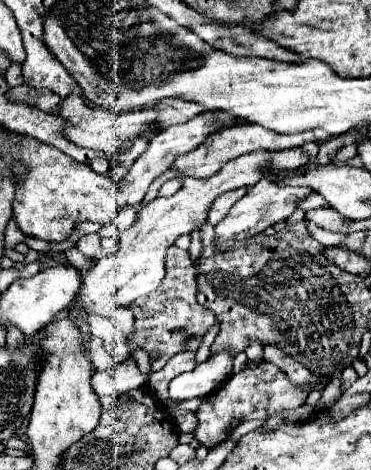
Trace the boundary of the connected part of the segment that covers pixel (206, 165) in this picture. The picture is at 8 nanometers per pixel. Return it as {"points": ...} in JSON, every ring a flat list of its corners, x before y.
{"points":[[242,121,242,123,236,125,236,127,222,129,220,133,208,137,196,151,192,151,192,153,188,153,188,155,176,159,172,167,184,171,184,175,210,177,210,175,214,175,226,161,230,161,230,159,234,159,234,157,240,157,240,155,244,155,244,153,248,153,248,151,258,151,258,149,278,151,278,149,286,149,286,147,300,147,300,145,304,145,306,141,314,141,314,133,312,133,312,131,298,133,298,135,282,135,282,133,268,131,268,129,260,127,260,125]]}

